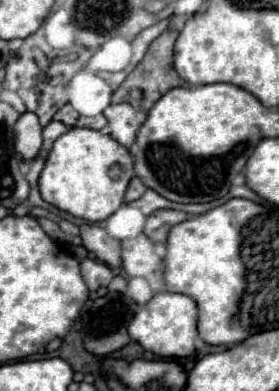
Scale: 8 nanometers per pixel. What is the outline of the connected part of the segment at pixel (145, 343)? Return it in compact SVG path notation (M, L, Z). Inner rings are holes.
M162 291L156 293L144 307L140 307L140 311L134 315L128 327L128 333L134 341L138 341L144 349L152 351L154 355L182 359L194 353L194 341L198 337L196 323L198 323L198 307L194 299L190 299L188 295Z

